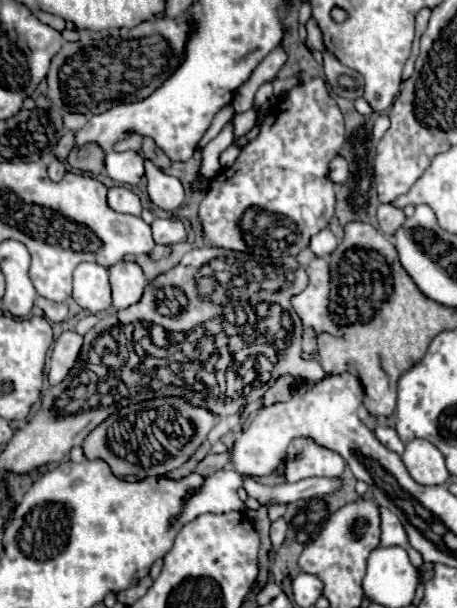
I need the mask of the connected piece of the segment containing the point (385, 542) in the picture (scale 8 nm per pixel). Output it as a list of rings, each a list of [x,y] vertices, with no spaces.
[[[380,509],[380,517],[382,517],[382,547],[392,547],[392,545],[406,545],[408,537],[406,531],[402,529],[402,521],[398,521],[398,517],[394,517],[394,513],[390,513],[388,509]]]

